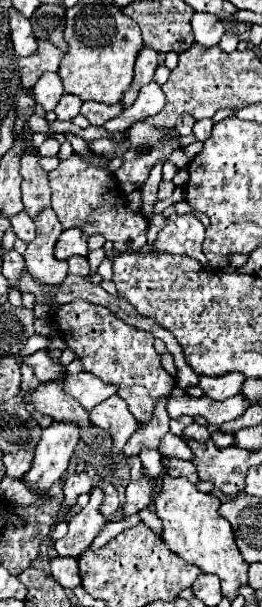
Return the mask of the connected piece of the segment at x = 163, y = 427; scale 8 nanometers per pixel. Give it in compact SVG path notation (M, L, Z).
M161 398L155 406L155 414L153 414L153 420L149 424L145 424L143 428L139 428L125 444L123 452L125 452L125 458L131 458L131 456L139 456L141 450L145 448L151 448L151 450L157 450L159 444L161 444L161 438L169 432L169 416L167 416L167 410L165 410L165 404L167 400Z

